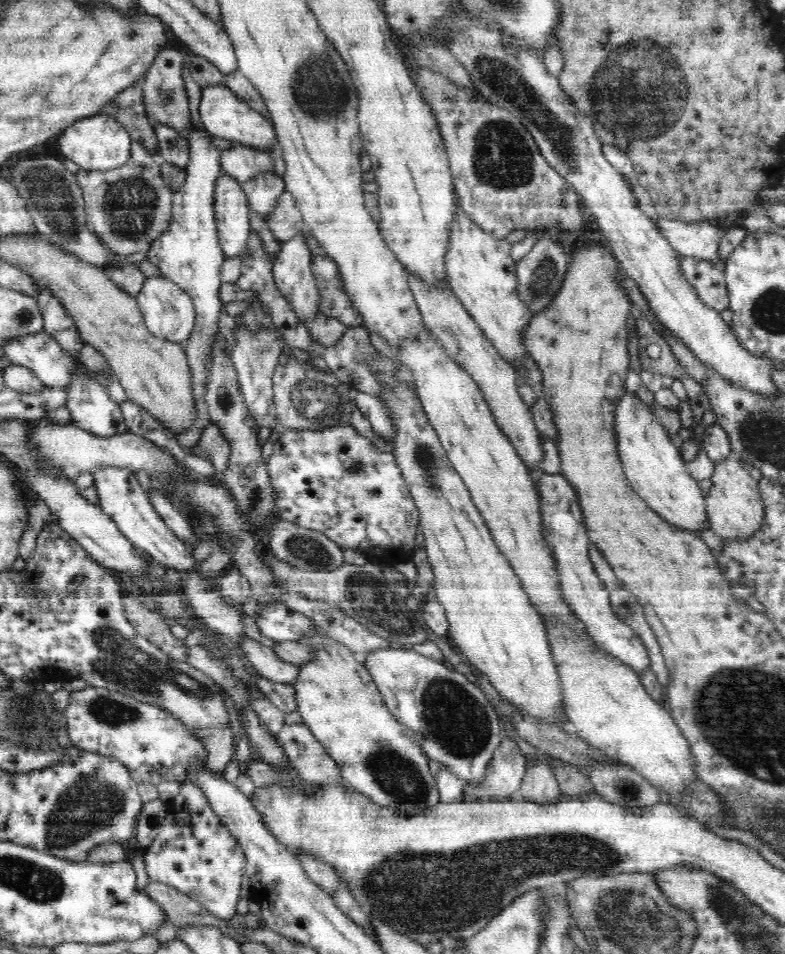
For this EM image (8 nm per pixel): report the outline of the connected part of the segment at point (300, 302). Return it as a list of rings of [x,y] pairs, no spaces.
[[[298,233],[294,238],[283,241],[280,253],[272,263],[273,269],[271,271],[273,272],[276,286],[282,296],[286,297],[286,300],[292,305],[292,309],[298,315],[298,319],[308,322],[315,319],[315,316],[320,313],[321,298],[315,283],[315,276],[311,270],[312,256],[304,233]]]

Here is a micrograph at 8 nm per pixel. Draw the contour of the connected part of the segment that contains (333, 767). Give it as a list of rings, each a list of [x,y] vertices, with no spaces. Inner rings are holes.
[[[304,722],[284,723],[277,738],[289,764],[297,771],[299,778],[320,788],[346,788],[346,781],[340,774],[339,765],[327,753],[324,745],[316,740]]]

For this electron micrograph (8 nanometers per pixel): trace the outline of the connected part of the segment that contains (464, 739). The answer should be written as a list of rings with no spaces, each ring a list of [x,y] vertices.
[[[412,646],[400,648],[378,648],[372,650],[372,652],[366,653],[362,659],[369,674],[372,675],[373,681],[376,683],[378,690],[381,692],[384,704],[390,709],[394,718],[421,737],[420,745],[422,745],[425,755],[432,760],[437,760],[442,766],[448,767],[454,774],[456,774],[456,776],[459,776],[465,781],[478,781],[479,784],[481,778],[484,777],[485,769],[488,768],[489,761],[492,760],[496,749],[504,740],[504,736],[502,735],[502,725],[500,724],[498,714],[494,707],[489,704],[487,697],[484,696],[484,693],[478,684],[468,681],[465,675],[458,673],[454,669],[449,670],[443,663],[432,660],[427,656],[421,655],[419,652],[414,651]]]

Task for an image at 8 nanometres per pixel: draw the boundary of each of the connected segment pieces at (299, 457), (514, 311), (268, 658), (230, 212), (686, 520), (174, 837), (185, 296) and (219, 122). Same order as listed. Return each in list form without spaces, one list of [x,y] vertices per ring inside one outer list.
[[[339,424],[320,430],[287,429],[274,443],[274,453],[270,456],[268,469],[277,494],[276,505],[281,520],[320,532],[341,547],[360,550],[369,560],[386,561],[390,566],[411,560],[417,548],[416,536],[419,529],[419,512],[415,501],[393,452],[381,452],[352,425]]]
[[[458,197],[455,198],[453,219],[447,226],[447,245],[444,268],[451,289],[470,316],[479,324],[480,330],[496,347],[500,356],[514,366],[513,369],[520,381],[520,371],[516,364],[528,355],[528,351],[521,346],[521,333],[533,316],[530,307],[524,301],[520,301],[520,295],[516,291],[517,263],[511,258],[512,245],[506,240],[496,240],[484,232],[484,229],[460,207]]]
[[[244,634],[240,648],[248,664],[251,664],[260,676],[272,682],[293,684],[299,666],[282,660],[272,651],[272,647],[264,646]]]
[[[224,171],[217,176],[213,189],[220,247],[225,258],[236,258],[246,248],[251,232],[247,196],[240,183]]]
[[[634,392],[624,393],[613,410],[613,430],[616,431],[617,453],[630,487],[664,521],[680,529],[699,534],[709,524],[705,494],[690,477],[687,463],[670,439],[666,429]]]
[[[187,781],[180,784],[179,792],[172,800],[165,803],[167,813],[159,828],[159,834],[152,844],[144,849],[145,870],[150,880],[166,883],[176,888],[181,894],[196,899],[201,910],[212,914],[213,918],[230,920],[236,914],[240,899],[240,882],[245,874],[245,854],[207,800],[203,790]]]
[[[148,277],[136,297],[146,328],[157,337],[173,343],[186,342],[195,325],[195,306],[190,295],[168,277]]]
[[[224,84],[203,87],[200,99],[200,117],[205,130],[212,136],[260,150],[273,150],[279,140],[273,127],[260,112],[253,110],[230,88]]]

